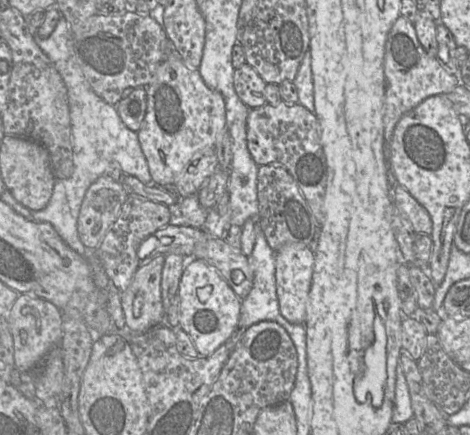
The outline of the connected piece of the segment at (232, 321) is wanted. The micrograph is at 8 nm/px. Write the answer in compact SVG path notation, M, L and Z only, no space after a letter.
M193 257L186 262L178 296L179 327L190 336L199 356L210 356L231 337L240 320L242 299L236 295L216 268Z

